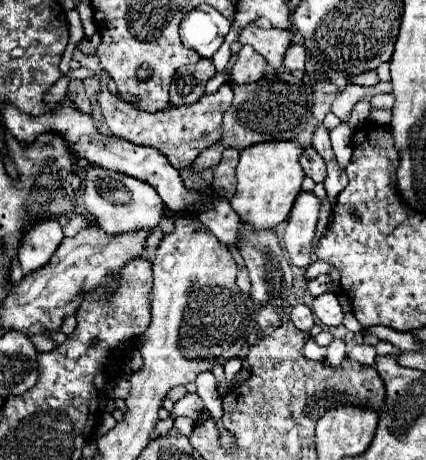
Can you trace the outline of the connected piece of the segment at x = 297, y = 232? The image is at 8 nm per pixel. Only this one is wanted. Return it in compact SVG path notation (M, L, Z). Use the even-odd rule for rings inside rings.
M300 192L284 232L284 248L294 266L306 268L310 264L318 210L320 200L312 192Z

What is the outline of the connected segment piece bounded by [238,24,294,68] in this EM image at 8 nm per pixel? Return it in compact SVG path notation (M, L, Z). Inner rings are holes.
M250 24L238 32L238 42L240 44L250 44L258 54L266 58L266 62L272 68L282 68L284 52L292 42L292 32L271 28L256 28L256 24Z

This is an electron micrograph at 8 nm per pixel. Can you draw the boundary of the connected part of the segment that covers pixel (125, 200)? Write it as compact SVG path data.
M90 166L84 176L84 206L92 214L94 222L108 234L120 234L120 232L148 228L148 230L152 230L152 234L148 238L148 250L154 250L162 240L162 234L156 226L164 218L162 216L164 202L160 202L158 192L150 184L146 184L138 178L132 178L118 170Z

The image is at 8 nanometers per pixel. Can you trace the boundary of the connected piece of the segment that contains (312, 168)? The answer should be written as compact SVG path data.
M312 146L304 148L304 154L302 154L300 162L302 162L302 168L304 168L304 172L306 172L308 178L312 178L316 184L324 182L324 178L326 178L326 166L324 166L324 160L316 154L316 150L312 150Z

